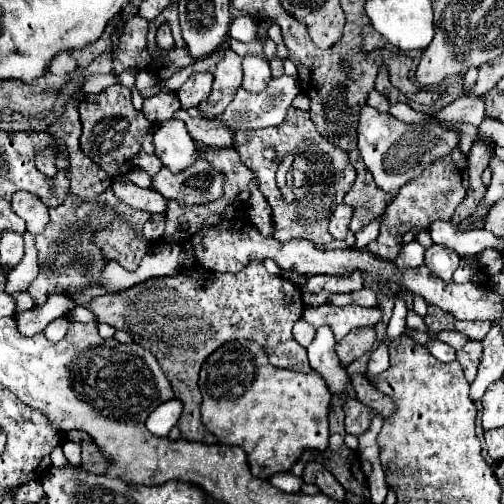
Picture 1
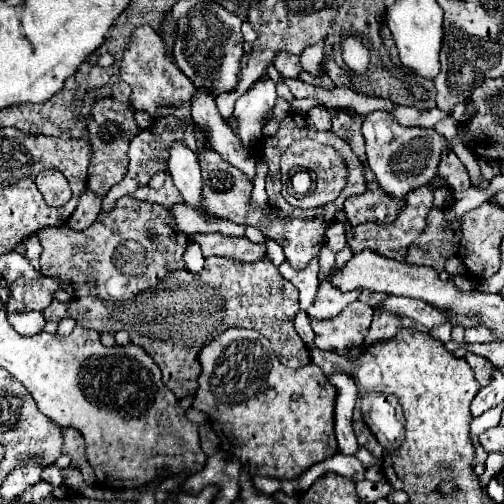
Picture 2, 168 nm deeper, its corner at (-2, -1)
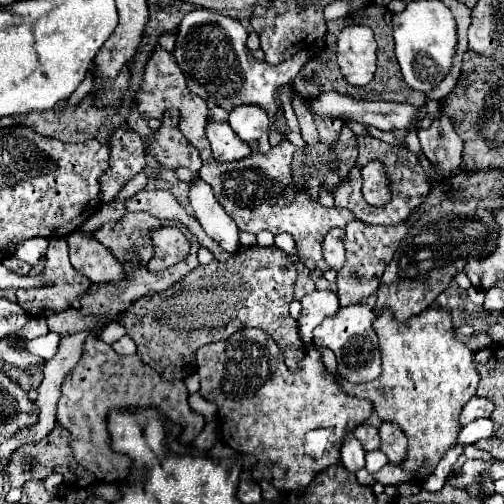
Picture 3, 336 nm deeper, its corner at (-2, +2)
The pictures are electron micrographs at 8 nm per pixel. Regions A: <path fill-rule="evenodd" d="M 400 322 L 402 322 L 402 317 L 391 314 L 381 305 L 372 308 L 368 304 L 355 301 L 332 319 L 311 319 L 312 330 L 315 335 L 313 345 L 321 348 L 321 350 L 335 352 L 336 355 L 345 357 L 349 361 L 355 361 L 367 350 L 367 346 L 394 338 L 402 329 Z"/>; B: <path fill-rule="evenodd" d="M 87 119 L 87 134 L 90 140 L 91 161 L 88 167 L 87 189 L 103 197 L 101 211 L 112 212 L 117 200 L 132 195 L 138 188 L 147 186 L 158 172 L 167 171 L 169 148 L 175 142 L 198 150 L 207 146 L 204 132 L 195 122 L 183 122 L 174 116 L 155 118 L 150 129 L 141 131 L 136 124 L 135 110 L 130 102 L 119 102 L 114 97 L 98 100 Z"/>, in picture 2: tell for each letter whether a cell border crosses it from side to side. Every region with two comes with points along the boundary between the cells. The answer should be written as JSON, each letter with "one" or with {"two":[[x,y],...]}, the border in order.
{"A":{"two":[[373,308],[371,322],[364,339],[367,345]]},"B":{"two":[[141,131],[129,142],[127,151],[129,162],[123,177],[103,197]]}}

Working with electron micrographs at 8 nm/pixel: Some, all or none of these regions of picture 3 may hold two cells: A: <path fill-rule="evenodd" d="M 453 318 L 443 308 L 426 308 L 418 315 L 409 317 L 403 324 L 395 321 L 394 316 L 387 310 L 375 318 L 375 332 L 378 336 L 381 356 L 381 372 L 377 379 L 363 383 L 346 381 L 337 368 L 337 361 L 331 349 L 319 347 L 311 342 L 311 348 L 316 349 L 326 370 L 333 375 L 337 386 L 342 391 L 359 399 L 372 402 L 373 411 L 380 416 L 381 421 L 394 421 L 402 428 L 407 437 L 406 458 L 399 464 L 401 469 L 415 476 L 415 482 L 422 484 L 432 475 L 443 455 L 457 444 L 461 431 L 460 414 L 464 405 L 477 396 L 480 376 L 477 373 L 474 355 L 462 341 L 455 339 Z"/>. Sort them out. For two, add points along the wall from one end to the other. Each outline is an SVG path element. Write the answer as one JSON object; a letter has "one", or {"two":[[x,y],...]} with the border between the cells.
{"A":"one"}

